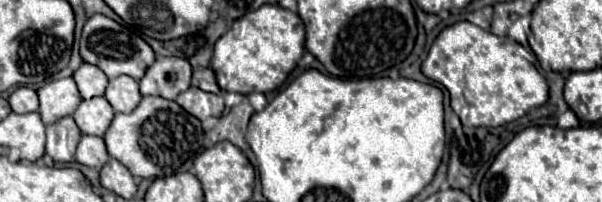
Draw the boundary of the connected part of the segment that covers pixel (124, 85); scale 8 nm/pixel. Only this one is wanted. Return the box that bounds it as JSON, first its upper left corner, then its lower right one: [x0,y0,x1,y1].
[104,76,142,112]

